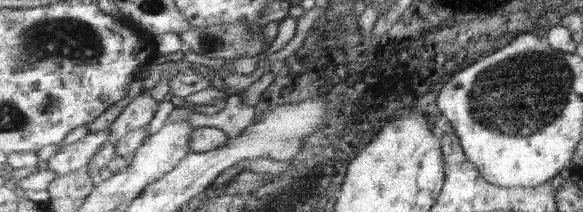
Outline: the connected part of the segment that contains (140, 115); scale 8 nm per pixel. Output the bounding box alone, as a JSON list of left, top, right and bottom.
[108,91,159,144]

